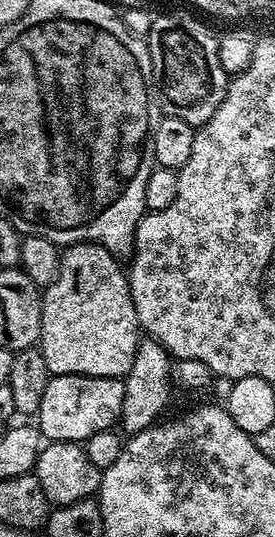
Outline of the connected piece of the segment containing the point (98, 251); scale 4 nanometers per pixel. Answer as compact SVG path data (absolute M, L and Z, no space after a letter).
M69 245L60 254L58 275L43 290L42 327L38 348L42 359L46 359L49 374L86 375L87 377L119 377L128 376L134 363L136 346L142 337L138 332L136 308L128 290L128 275L117 258L101 245Z

